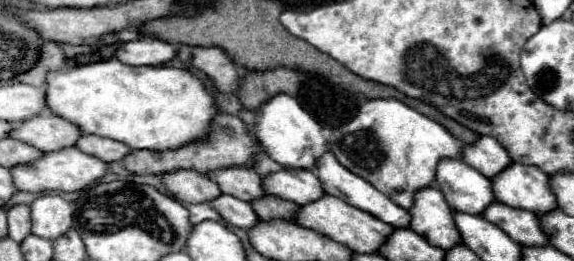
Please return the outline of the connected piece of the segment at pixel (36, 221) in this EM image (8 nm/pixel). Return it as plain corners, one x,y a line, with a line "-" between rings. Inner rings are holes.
42,195
32,201
32,233
44,239
56,239
72,227
72,217
76,211
76,202
64,201
60,195

